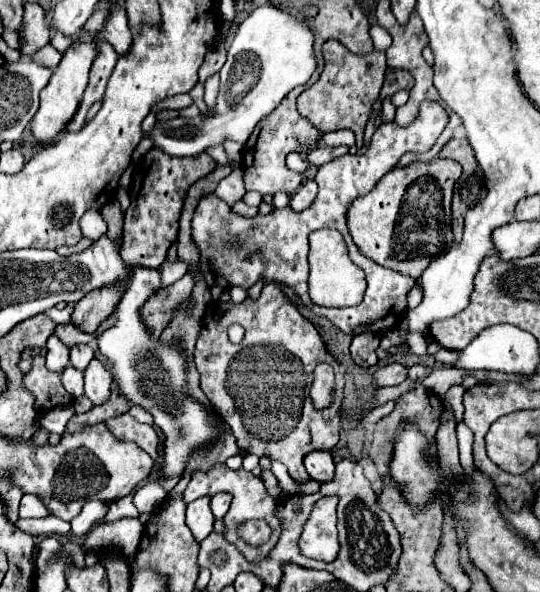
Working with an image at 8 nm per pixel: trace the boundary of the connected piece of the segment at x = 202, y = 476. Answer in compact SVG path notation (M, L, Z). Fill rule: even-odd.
M215 465L215 467L211 467L209 471L195 471L195 473L191 473L191 481L189 481L189 485L187 485L185 493L183 493L183 499L185 499L185 503L191 503L199 499L199 497L212 497L216 493L223 491L233 495L231 507L229 507L229 511L227 511L227 533L225 533L225 539L231 541L231 543L235 543L237 549L245 555L247 561L259 563L259 561L265 557L265 553L275 547L275 543L279 541L279 535L281 535L279 519L275 517L275 499L267 493L267 489L265 489L265 485L263 485L263 479L255 477L253 473L249 473L249 471L245 471L245 469L233 471L233 469L229 469L227 465ZM237 519L241 519L241 523L243 523L245 519L263 519L263 521L267 521L267 525L271 527L271 537L269 537L269 541L263 543L261 547L251 547L251 545L245 543L243 539L239 539L237 533L235 533L235 531L237 531Z

